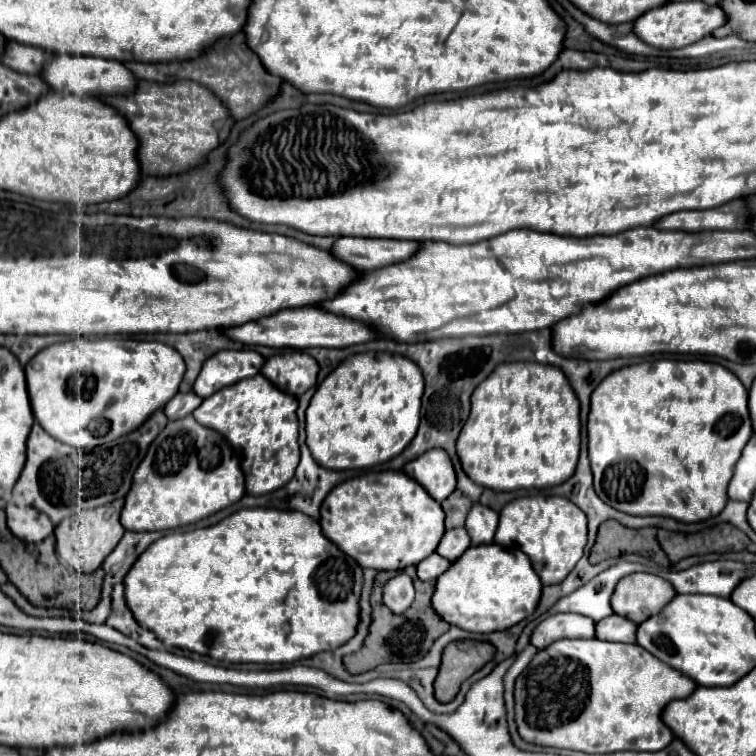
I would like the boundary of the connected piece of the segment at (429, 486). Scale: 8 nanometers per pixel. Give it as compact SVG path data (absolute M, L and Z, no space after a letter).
M439 448L429 450L423 456L411 460L407 466L403 466L403 472L409 478L417 480L437 502L443 502L455 490L457 484L453 464L447 452Z

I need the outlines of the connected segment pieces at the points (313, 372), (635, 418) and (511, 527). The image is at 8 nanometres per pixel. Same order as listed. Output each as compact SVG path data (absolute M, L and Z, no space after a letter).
M303 352L275 354L267 358L267 362L261 368L261 374L267 376L267 380L271 380L281 392L299 398L301 394L305 394L309 388L315 386L319 364L315 362L315 358Z
M655 360L625 366L591 394L587 448L597 496L631 516L669 516L701 522L717 516L727 504L727 484L743 446L751 436L747 390L725 366L705 360Z
M523 496L509 502L499 512L495 542L509 550L521 550L529 556L543 586L559 584L583 556L587 544L587 518L581 508L563 496Z

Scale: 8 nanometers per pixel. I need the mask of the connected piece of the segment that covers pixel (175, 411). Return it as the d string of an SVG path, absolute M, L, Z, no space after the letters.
M187 392L187 394L175 394L169 404L165 406L165 416L169 420L179 420L183 416L189 416L203 400L199 396L195 396L195 392Z

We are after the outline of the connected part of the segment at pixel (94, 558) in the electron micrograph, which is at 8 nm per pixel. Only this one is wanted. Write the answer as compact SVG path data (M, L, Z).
M115 500L111 504L99 506L95 510L83 510L77 512L71 518L71 532L67 538L57 538L57 554L63 562L67 562L77 572L95 572L101 562L113 552L113 548L119 544L121 536L125 534L125 528L119 522L119 514L123 508L123 500Z

